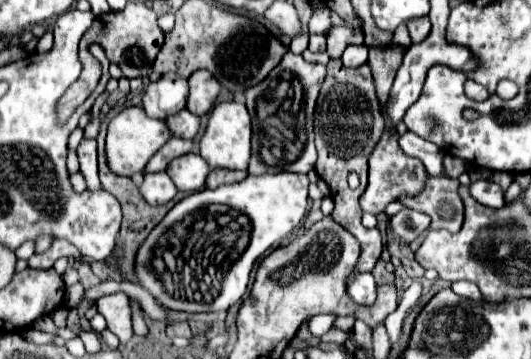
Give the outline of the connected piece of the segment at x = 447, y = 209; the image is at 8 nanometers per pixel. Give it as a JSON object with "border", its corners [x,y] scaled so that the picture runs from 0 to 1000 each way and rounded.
{"border":[[[808,490],[800,507],[797,535],[785,546],[751,546],[748,563],[755,563],[766,579],[785,579],[815,607],[815,641],[846,641],[864,646],[872,624],[872,563],[861,540],[864,507],[861,501],[838,501],[831,490]]]}

